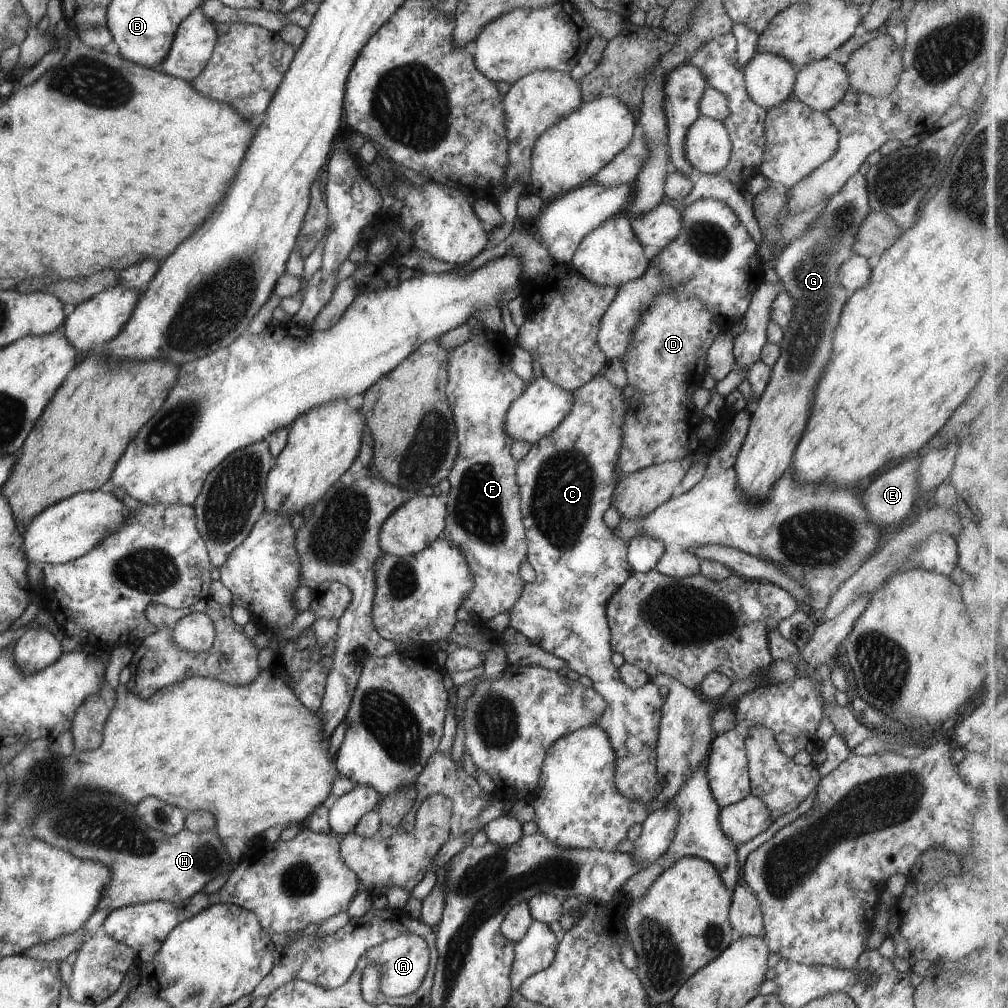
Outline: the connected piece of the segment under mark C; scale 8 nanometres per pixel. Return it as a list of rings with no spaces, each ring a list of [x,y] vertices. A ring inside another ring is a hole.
[[[604,373],[595,376],[592,380],[586,382],[581,387],[574,389],[571,392],[573,396],[573,405],[562,422],[550,433],[548,436],[541,438],[538,442],[535,442],[528,454],[518,461],[516,467],[516,476],[519,486],[519,493],[521,497],[521,511],[523,521],[526,529],[526,536],[528,541],[527,560],[533,566],[536,572],[536,580],[534,583],[525,584],[524,590],[518,599],[518,602],[509,610],[509,626],[521,632],[530,641],[546,649],[549,653],[554,654],[558,658],[561,658],[566,662],[567,668],[570,670],[576,670],[580,676],[588,676],[592,680],[592,688],[601,694],[604,701],[607,702],[606,710],[602,713],[602,716],[598,719],[596,726],[602,727],[610,737],[610,742],[616,751],[615,762],[615,783],[619,793],[629,798],[631,801],[644,801],[651,802],[657,798],[660,792],[660,783],[657,779],[657,768],[655,760],[657,754],[655,748],[659,739],[659,724],[661,721],[662,705],[665,699],[660,695],[659,686],[648,681],[644,686],[633,689],[630,688],[622,679],[619,673],[619,668],[611,661],[613,653],[611,645],[611,628],[609,627],[606,603],[613,597],[613,594],[626,582],[630,575],[634,572],[633,568],[627,561],[627,542],[624,542],[620,537],[617,537],[603,519],[603,514],[611,507],[612,497],[615,486],[617,485],[617,464],[619,463],[619,456],[621,446],[623,445],[623,424],[626,415],[631,410],[630,399],[627,399],[622,393],[621,388],[617,388]],[[630,740],[636,740],[640,742],[640,750],[636,754],[630,752],[628,748],[628,742]]]

